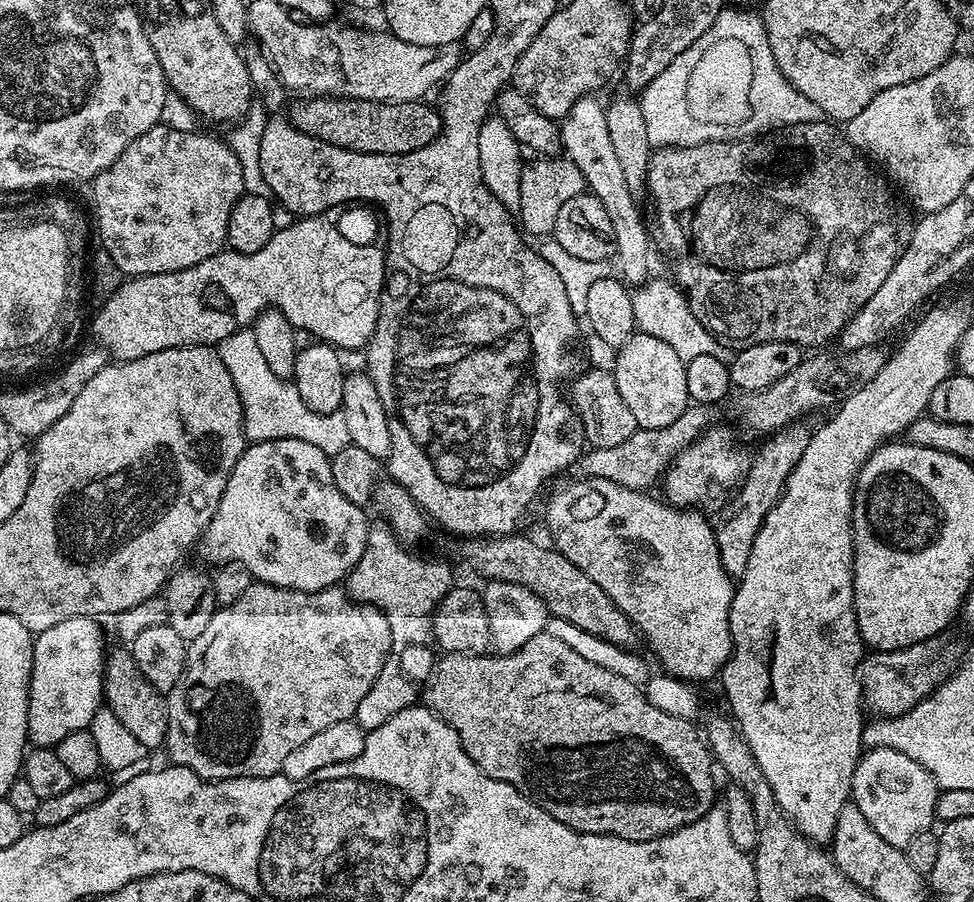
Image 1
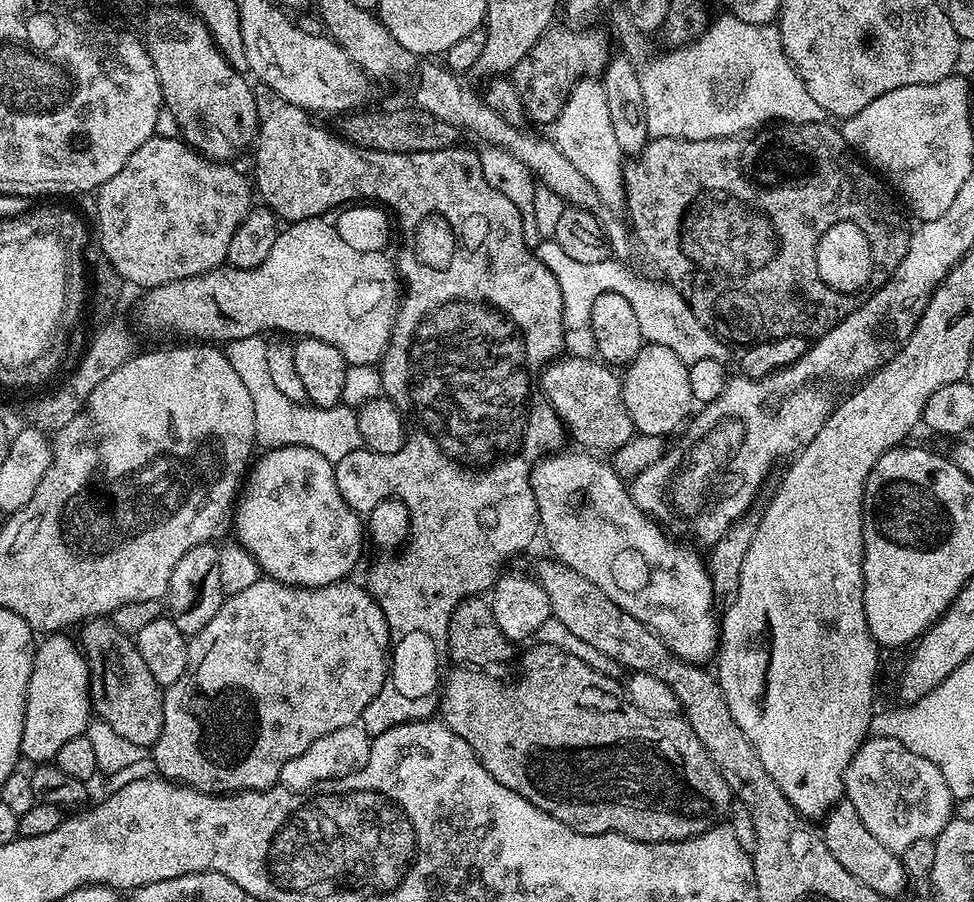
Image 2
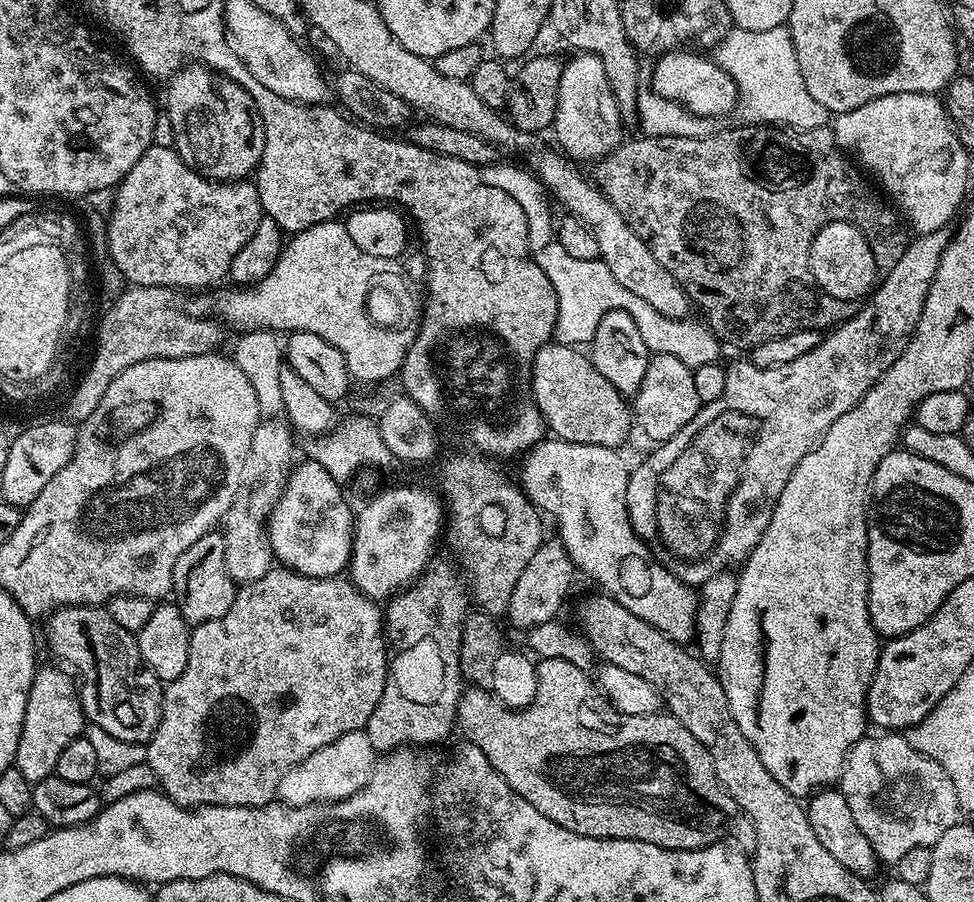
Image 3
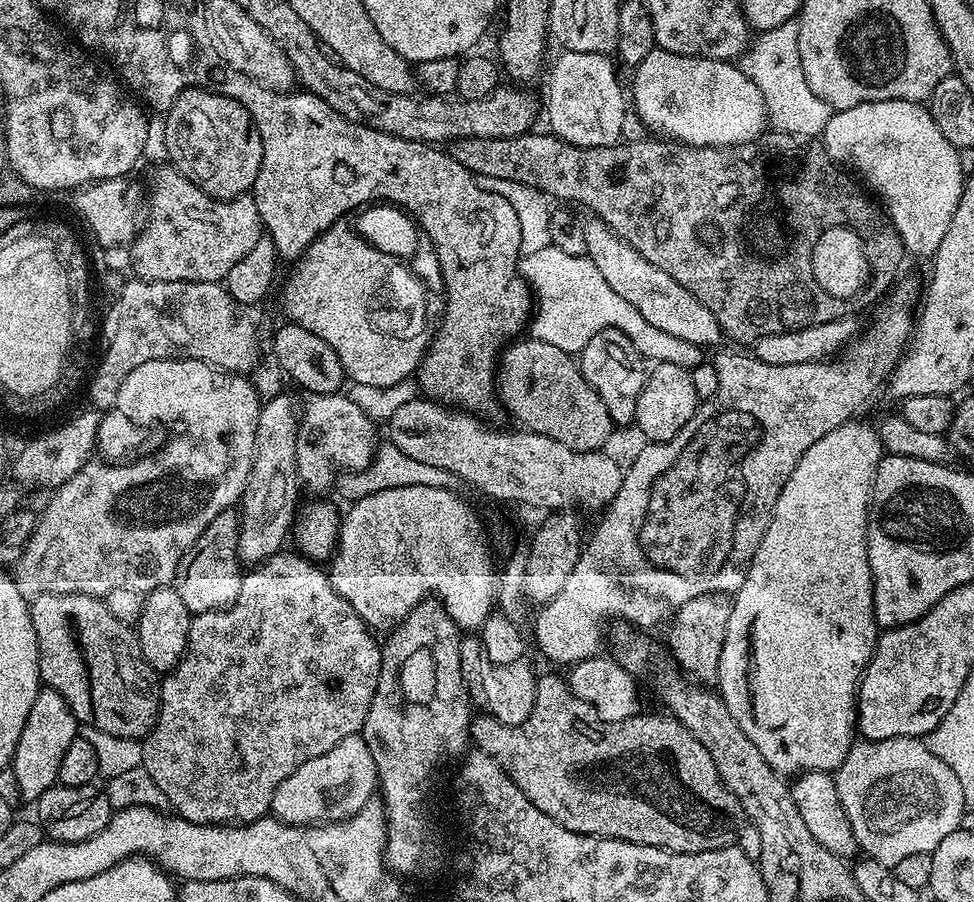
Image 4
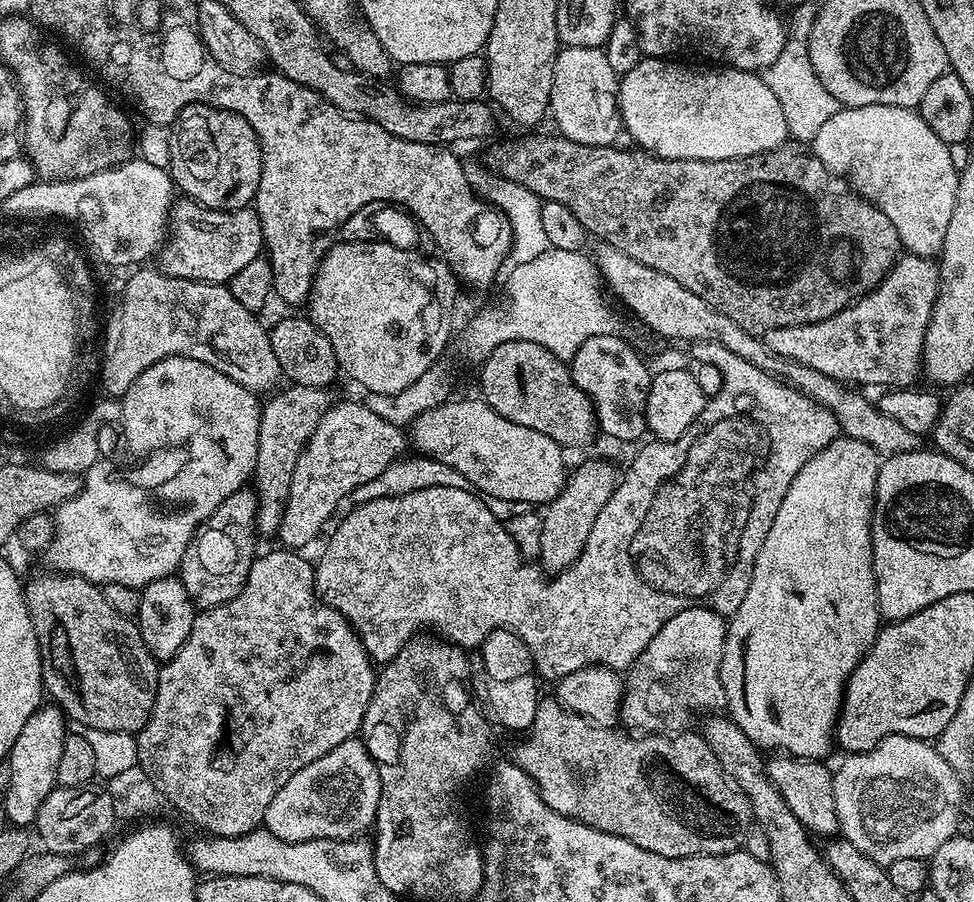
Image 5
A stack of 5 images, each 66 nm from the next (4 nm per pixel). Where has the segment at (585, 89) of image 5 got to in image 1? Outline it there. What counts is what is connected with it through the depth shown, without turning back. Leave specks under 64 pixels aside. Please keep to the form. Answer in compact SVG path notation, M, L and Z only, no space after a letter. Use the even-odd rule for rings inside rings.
M589 94L578 102L574 102L574 106L560 124L560 141L567 158L572 160L585 176L587 191L600 199L606 206L606 214L610 214L610 222L614 222L615 259L620 260L621 273L619 272L619 275L632 286L647 284L650 279L648 271L652 268L652 240L648 237L648 228L644 225L643 218L640 217L640 208L636 205L637 197L630 190L630 186L626 186L626 177L622 175L622 166L618 163L618 153L615 152L614 145L610 142L610 130L606 126L606 114L604 113L605 105L599 104L596 99L595 95Z

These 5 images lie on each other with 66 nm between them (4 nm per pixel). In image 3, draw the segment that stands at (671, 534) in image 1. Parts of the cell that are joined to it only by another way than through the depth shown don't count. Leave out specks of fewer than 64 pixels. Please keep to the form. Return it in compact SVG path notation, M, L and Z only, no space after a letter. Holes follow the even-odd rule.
M545 438L533 448L523 453L520 464L520 480L519 487L524 489L524 495L536 505L541 513L552 515L552 520L556 523L558 539L560 544L566 550L566 554L570 554L572 559L572 567L577 573L585 572L590 579L596 584L601 584L603 591L607 595L612 596L622 606L626 606L626 610L630 610L630 614L638 614L638 618L642 618L646 622L650 622L650 626L654 626L658 630L662 630L662 634L666 634L671 640L677 644L687 645L696 634L696 605L698 603L698 592L693 585L685 584L684 581L678 579L669 568L664 567L659 560L655 559L640 535L632 529L632 523L628 517L628 507L626 506L626 490L628 489L629 465L624 465L624 460L620 457L621 453L615 448L607 448L606 446L586 446L582 442L566 442L565 440L557 440L555 438Z

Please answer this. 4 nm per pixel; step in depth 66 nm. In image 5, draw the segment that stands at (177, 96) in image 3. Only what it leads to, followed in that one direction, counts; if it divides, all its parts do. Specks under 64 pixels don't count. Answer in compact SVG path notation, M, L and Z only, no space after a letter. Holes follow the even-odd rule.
M191 104L186 106L178 114L178 118L172 121L170 125L169 134L169 150L170 150L170 175L172 183L177 189L180 188L185 197L189 200L195 200L196 203L200 204L204 208L213 208L214 210L226 210L227 212L233 212L239 208L249 207L255 201L256 191L258 190L258 182L262 178L262 150L260 149L260 143L258 138L254 134L254 130L250 126L250 122L246 122L244 116L234 114L230 110L225 108L215 108L213 104Z

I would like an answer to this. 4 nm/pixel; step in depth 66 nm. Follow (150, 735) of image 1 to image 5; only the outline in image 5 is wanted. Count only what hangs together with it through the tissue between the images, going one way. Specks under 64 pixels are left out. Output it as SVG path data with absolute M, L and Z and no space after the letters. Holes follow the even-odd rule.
M47 571L23 585L24 601L40 647L45 693L53 696L55 707L76 724L94 730L140 733L154 710L159 667L150 650L146 650L146 642L142 642L139 623L112 609L103 591L86 578Z

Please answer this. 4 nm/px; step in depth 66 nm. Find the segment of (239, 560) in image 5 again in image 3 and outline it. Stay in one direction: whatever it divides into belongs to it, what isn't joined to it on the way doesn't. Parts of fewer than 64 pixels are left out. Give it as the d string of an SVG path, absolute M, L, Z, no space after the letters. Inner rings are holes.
M213 530L198 538L198 542L194 542L178 562L174 562L171 595L189 626L222 618L230 610L238 595L238 586L226 570L226 546L219 531Z

